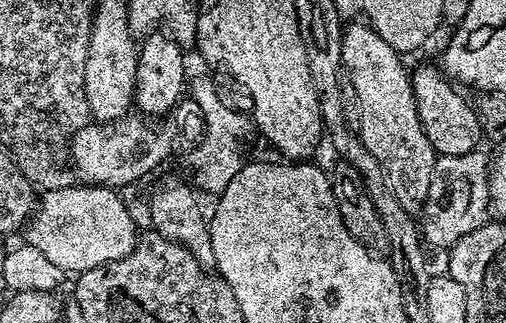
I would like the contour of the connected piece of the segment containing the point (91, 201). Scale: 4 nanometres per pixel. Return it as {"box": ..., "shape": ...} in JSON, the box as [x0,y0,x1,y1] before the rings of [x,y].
{"box":[27,185,97,273],"shape":[[[57,185],[39,202],[27,224],[27,243],[66,273],[80,273],[97,267],[97,186]]]}

